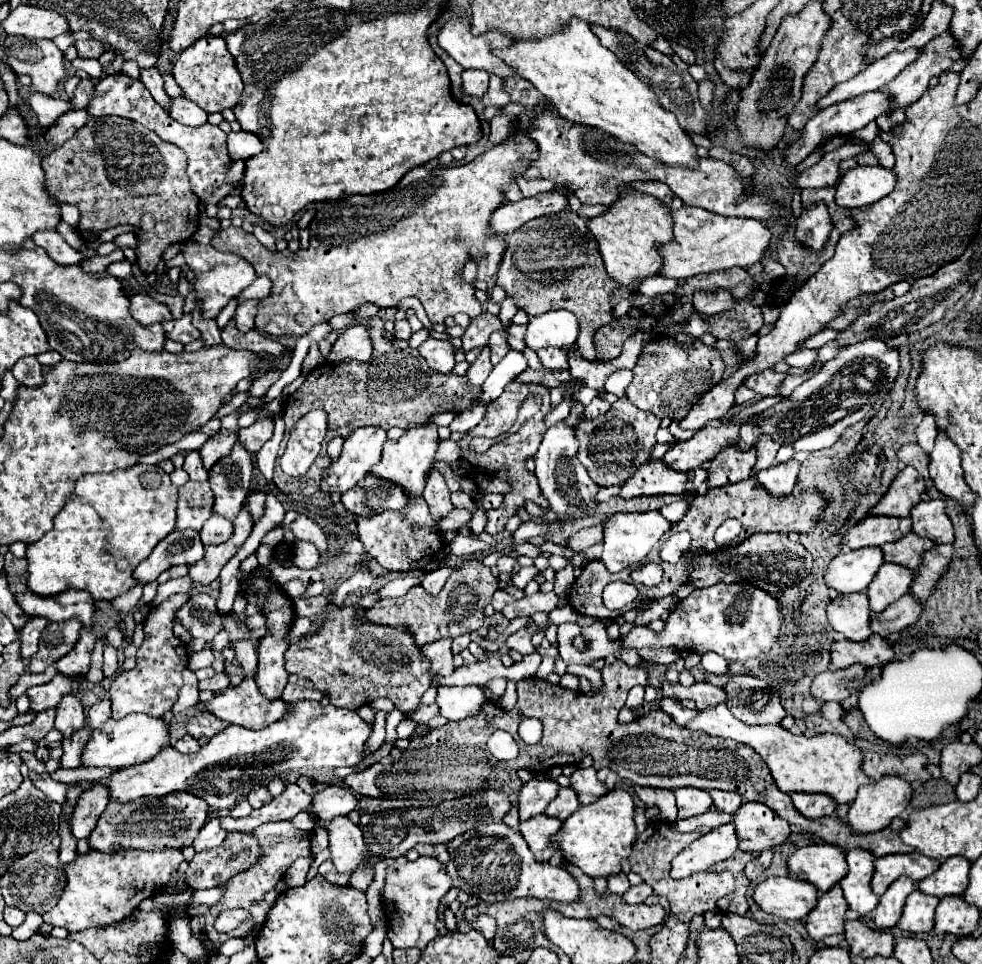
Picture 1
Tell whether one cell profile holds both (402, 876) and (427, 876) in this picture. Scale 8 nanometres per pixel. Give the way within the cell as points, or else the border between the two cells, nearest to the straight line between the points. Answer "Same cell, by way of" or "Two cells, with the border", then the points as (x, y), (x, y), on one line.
Same cell, by way of (417, 874)

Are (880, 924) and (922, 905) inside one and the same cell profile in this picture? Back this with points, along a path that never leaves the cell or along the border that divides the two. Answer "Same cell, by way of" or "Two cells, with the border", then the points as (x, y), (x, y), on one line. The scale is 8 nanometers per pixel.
Two cells, with the border (896, 926), (897, 922), (900, 920), (901, 914), (903, 913), (903, 908), (905, 902), (907, 901), (907, 898), (916, 889)

